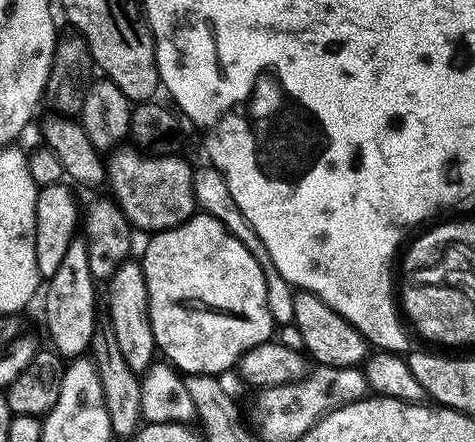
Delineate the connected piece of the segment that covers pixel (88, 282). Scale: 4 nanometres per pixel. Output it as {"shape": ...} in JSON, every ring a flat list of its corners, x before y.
{"shape":[[76,237,69,245,65,258,61,260,57,273,46,280,47,296,43,299,43,319,47,322,47,335,52,343,50,346,64,360,86,356,91,350,91,342,97,330,95,286,97,283,89,269,86,241,83,237]]}

